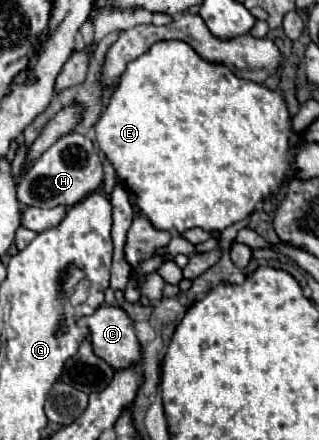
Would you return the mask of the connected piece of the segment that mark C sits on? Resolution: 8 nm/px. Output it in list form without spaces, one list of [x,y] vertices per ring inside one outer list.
[[[100,306],[86,318],[94,354],[114,370],[134,366],[142,358],[142,346],[134,334],[134,322],[120,306]]]

